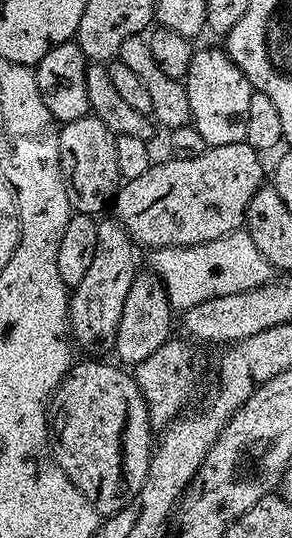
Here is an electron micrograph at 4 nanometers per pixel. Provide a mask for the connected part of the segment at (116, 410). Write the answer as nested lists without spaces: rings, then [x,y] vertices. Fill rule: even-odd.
[[[75,362],[52,400],[52,443],[56,448],[56,462],[64,469],[72,485],[76,485],[76,489],[80,489],[80,493],[90,499],[102,517],[116,514],[138,496],[140,489],[146,484],[152,462],[152,416],[146,405],[146,398],[142,396],[133,374],[111,363]]]

